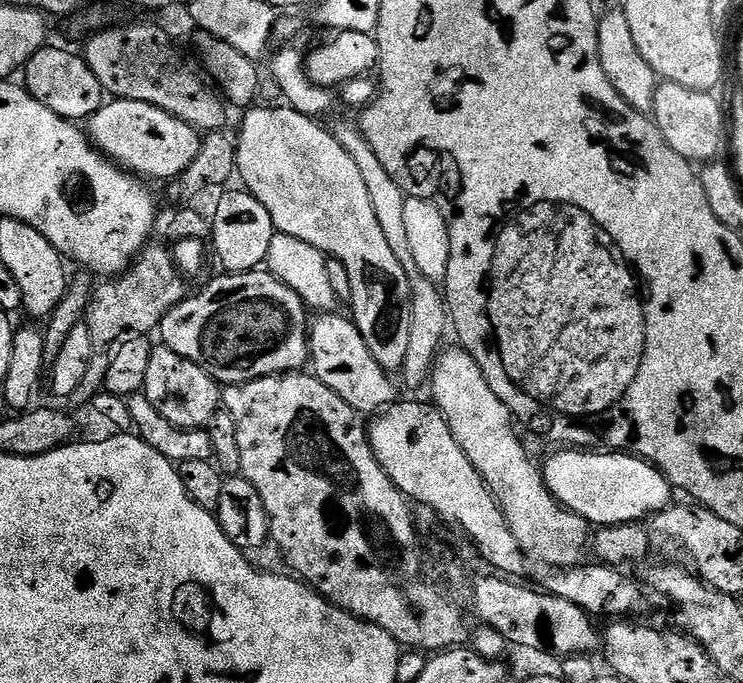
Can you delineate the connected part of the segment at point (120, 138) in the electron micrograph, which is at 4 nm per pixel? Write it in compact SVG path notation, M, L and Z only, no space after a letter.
M119 98L109 99L93 116L88 117L86 135L113 164L148 182L171 182L186 171L198 157L202 139L201 133L186 126L186 122L166 114L166 110L158 110L158 106Z

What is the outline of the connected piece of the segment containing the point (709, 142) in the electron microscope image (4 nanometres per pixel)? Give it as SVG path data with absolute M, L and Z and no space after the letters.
M667 82L657 83L652 99L651 119L662 138L666 138L666 142L670 142L670 146L690 162L712 162L717 159L720 135L723 132L725 135L726 132L726 116L722 111L721 101L719 104L714 97L712 92L699 92Z

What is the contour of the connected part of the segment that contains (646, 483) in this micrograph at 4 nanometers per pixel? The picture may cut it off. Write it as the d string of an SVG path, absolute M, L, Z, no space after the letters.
M560 450L557 456L542 464L544 485L552 492L552 497L560 505L581 516L592 526L611 526L614 524L635 524L647 521L658 512L664 511L673 503L674 489L663 472L655 464L641 460L635 454L624 450Z

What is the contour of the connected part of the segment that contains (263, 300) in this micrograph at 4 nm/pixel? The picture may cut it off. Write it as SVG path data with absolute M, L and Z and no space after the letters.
M267 270L220 274L197 296L189 295L162 318L158 329L163 347L202 366L221 386L248 384L267 376L301 371L309 363L310 312L303 298Z

